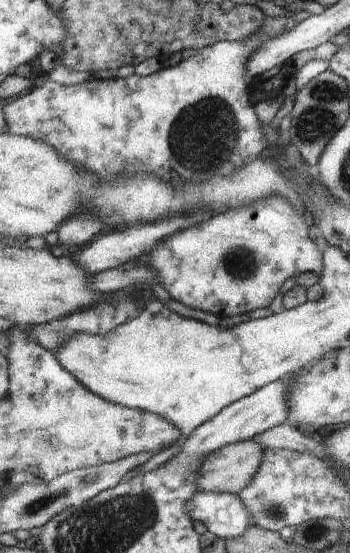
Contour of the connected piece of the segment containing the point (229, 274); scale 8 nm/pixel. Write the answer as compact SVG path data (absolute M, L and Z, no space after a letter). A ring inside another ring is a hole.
M280 194L261 197L244 208L214 215L208 221L191 225L166 238L157 248L146 255L159 277L159 283L171 295L188 307L210 311L221 318L244 315L254 309L268 307L278 295L280 285L288 277L312 272L319 275L324 269L324 253L317 243L308 236L310 221L307 215L294 207L294 204Z

